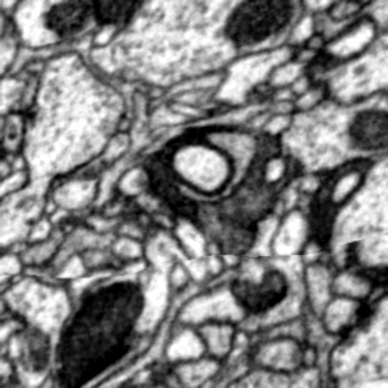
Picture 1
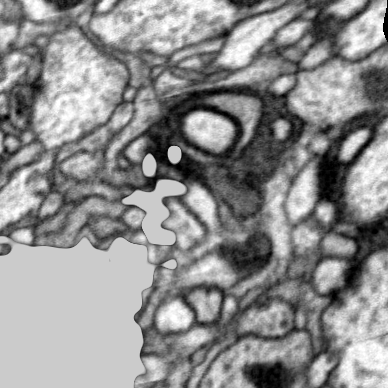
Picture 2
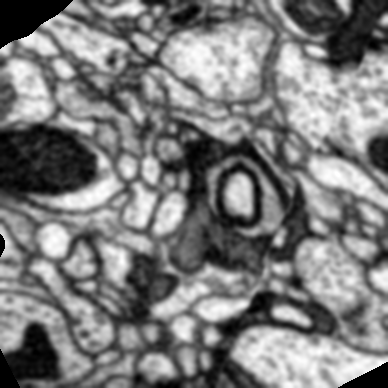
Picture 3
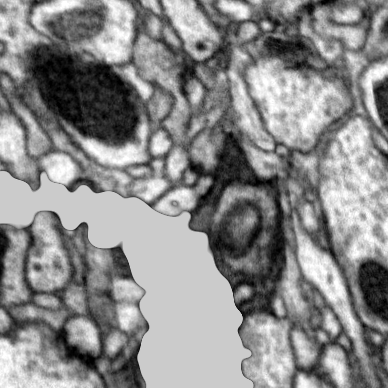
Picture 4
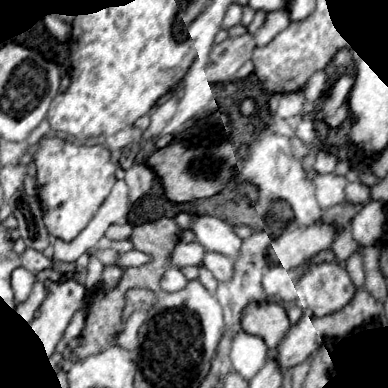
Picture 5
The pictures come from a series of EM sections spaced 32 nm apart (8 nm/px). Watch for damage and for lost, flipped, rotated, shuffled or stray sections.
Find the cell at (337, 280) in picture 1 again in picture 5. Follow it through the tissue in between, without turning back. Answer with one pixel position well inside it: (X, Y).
(358, 193)

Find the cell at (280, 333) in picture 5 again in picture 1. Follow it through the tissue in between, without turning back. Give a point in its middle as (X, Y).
(219, 337)

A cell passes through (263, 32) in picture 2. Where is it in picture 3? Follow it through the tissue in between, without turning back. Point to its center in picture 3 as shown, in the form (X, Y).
(335, 173)

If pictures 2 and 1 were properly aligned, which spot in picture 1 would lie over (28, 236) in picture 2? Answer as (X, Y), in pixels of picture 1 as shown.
(16, 262)

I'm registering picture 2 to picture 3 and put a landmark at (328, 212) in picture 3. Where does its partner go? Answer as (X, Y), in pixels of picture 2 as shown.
(275, 68)

